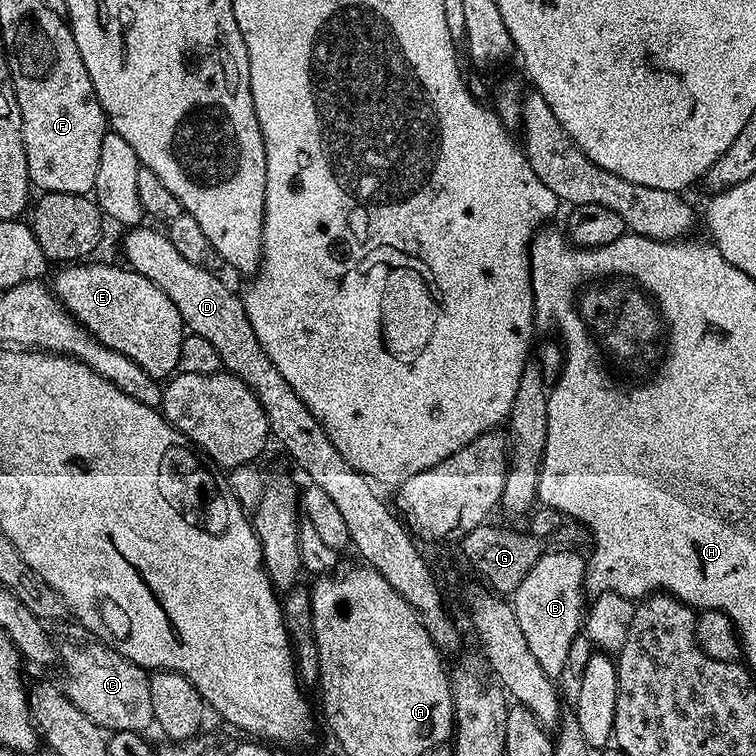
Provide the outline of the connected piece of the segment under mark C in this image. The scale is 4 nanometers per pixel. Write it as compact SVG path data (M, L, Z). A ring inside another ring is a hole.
M72 640L65 646L64 668L68 671L68 681L63 681L63 692L86 718L109 733L147 733L156 718L154 702L150 702L149 673L141 665L119 656L112 648L100 646L96 649L97 645L92 644Z

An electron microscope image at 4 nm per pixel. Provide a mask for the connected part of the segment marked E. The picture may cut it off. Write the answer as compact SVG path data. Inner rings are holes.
M68 262L53 280L50 287L56 298L64 303L64 309L76 319L102 346L110 346L110 350L118 350L126 358L138 362L146 374L157 378L168 378L180 367L180 351L186 335L182 318L178 314L178 306L150 282L150 278L142 278L142 274L133 272L127 266L119 268L116 264L88 264L92 262Z

